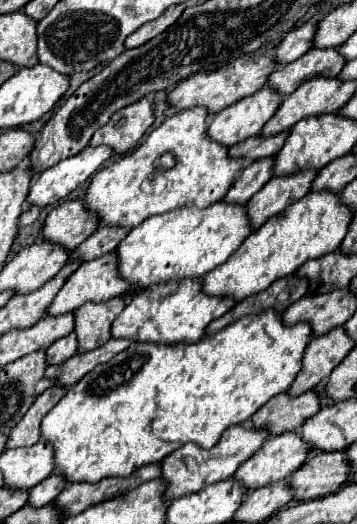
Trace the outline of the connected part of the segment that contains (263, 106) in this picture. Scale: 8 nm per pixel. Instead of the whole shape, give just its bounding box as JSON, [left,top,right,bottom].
[207,87,281,147]

